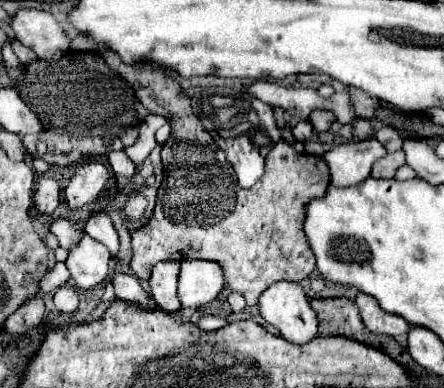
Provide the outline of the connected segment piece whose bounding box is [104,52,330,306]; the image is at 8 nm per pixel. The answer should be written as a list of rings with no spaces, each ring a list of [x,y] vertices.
[[[106,52],[104,60],[110,68],[114,68],[120,76],[124,76],[140,102],[152,112],[168,116],[172,122],[172,134],[162,146],[162,164],[164,164],[164,180],[158,190],[156,208],[152,220],[132,232],[132,260],[130,270],[138,276],[138,280],[148,280],[150,272],[156,262],[162,260],[214,260],[222,266],[226,274],[226,288],[222,290],[220,298],[226,298],[230,292],[240,292],[246,298],[246,304],[252,306],[258,302],[260,292],[280,280],[294,280],[300,282],[308,278],[314,270],[314,254],[306,242],[302,222],[304,222],[304,208],[312,198],[322,198],[330,184],[328,166],[320,156],[312,154],[298,154],[292,150],[290,144],[280,140],[266,156],[266,172],[258,184],[244,190],[234,182],[232,166],[226,162],[224,152],[216,146],[212,136],[202,128],[200,120],[192,114],[190,98],[180,90],[180,86],[158,66],[126,66],[118,60],[118,56]]]

